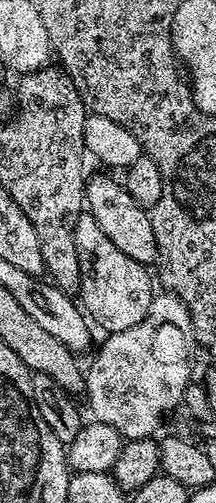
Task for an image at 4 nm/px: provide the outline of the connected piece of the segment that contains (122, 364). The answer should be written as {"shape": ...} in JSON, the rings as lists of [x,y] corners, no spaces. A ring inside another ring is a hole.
{"shape":[[[164,291],[163,296],[156,295],[151,302],[149,314],[137,322],[137,326],[129,326],[129,330],[112,332],[107,341],[99,348],[95,361],[85,372],[85,397],[91,412],[98,423],[113,426],[127,440],[146,440],[154,437],[159,423],[166,412],[171,412],[182,405],[183,395],[188,384],[192,383],[191,359],[197,351],[194,322],[187,304],[173,292]]]}

